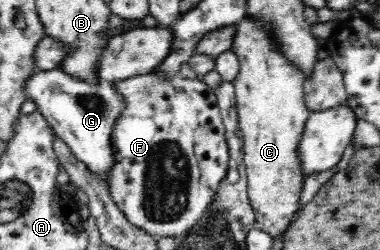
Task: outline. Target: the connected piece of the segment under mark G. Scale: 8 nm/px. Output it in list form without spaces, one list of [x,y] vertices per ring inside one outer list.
[[[62,69],[39,70],[31,75],[26,92],[35,103],[37,112],[53,128],[54,134],[68,144],[77,160],[86,164],[88,171],[100,178],[108,193],[111,193],[111,179],[114,178],[115,163],[118,162],[114,144],[115,125],[128,107],[128,101],[118,86],[100,80],[88,83]]]

